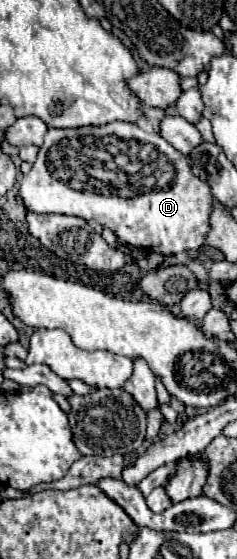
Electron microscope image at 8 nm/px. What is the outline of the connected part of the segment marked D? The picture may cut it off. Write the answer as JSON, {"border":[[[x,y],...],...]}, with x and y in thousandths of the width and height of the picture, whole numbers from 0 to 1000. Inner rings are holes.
{"border":[[[481,216],[422,227],[371,224],[321,231],[203,231],[135,306],[93,317],[93,342],[76,338],[76,360],[101,367],[110,377],[135,381],[312,385],[363,395],[397,392],[565,442],[641,445],[684,456],[743,456],[768,449],[835,449],[861,438],[878,385],[903,352],[886,349],[886,335],[869,331],[869,324],[835,324],[835,317],[802,309],[793,281],[751,274],[667,238],[608,234],[574,220]],[[388,292],[422,292],[414,299],[439,302],[439,313],[397,313],[397,306],[363,306],[363,295],[397,299]]]}

